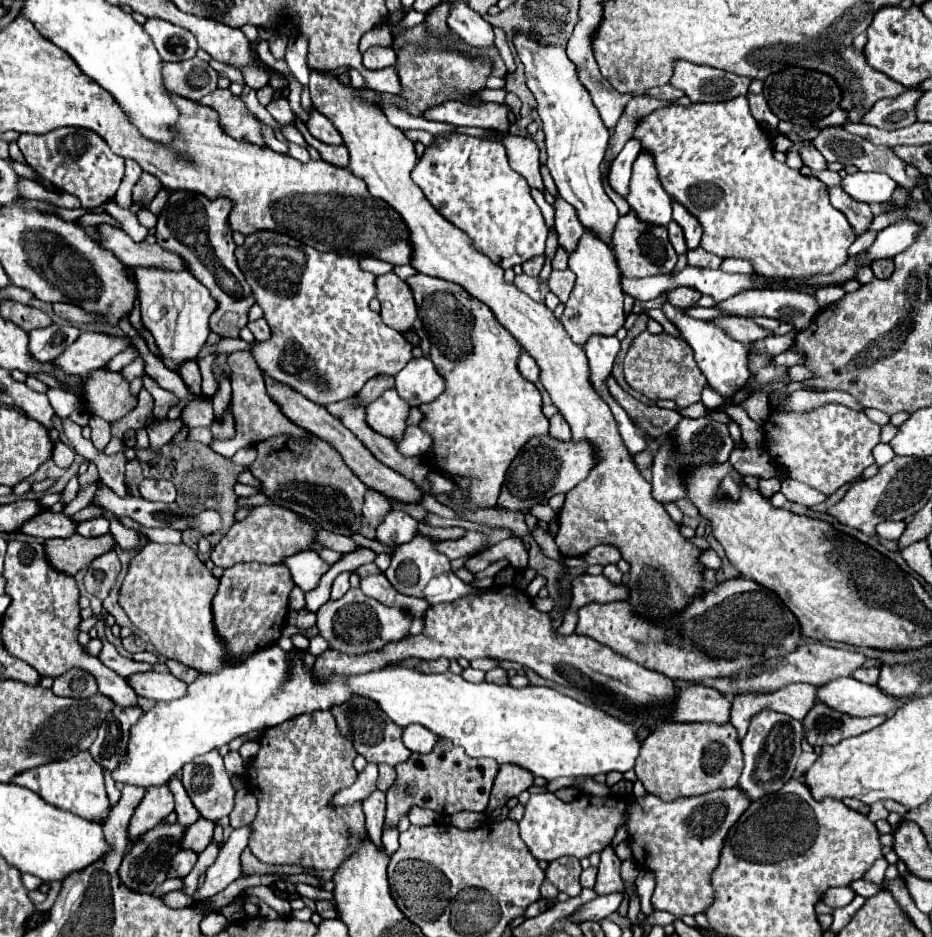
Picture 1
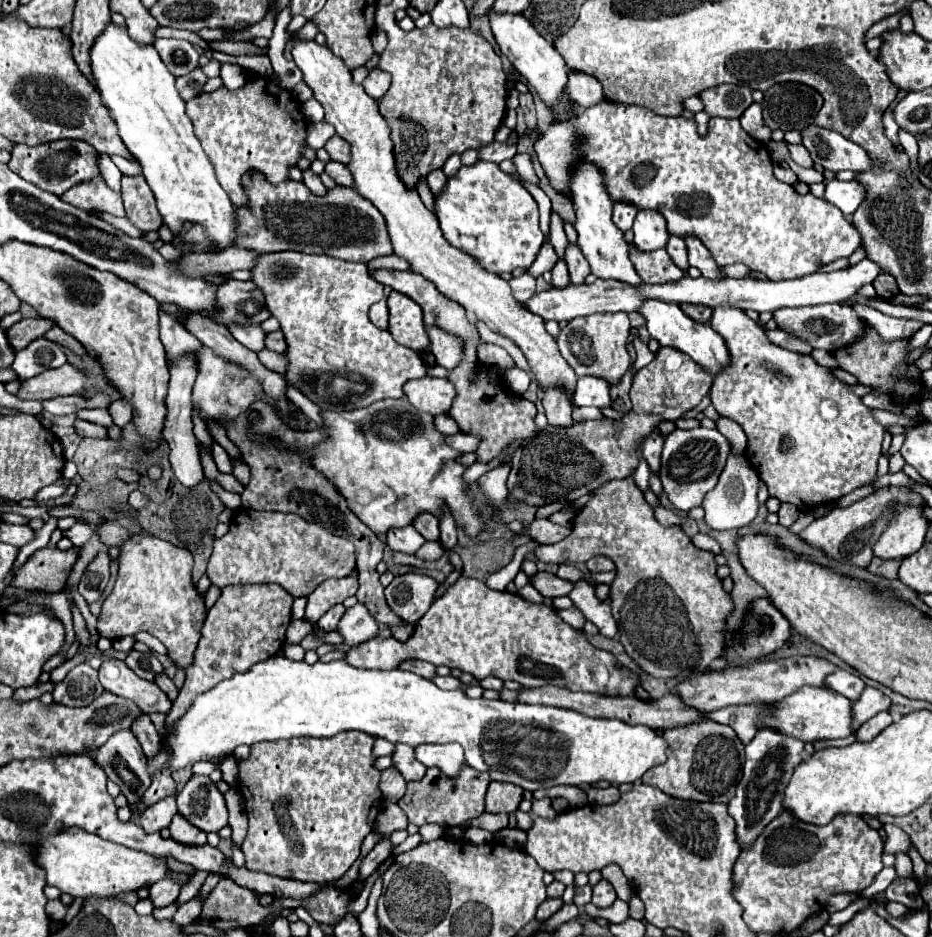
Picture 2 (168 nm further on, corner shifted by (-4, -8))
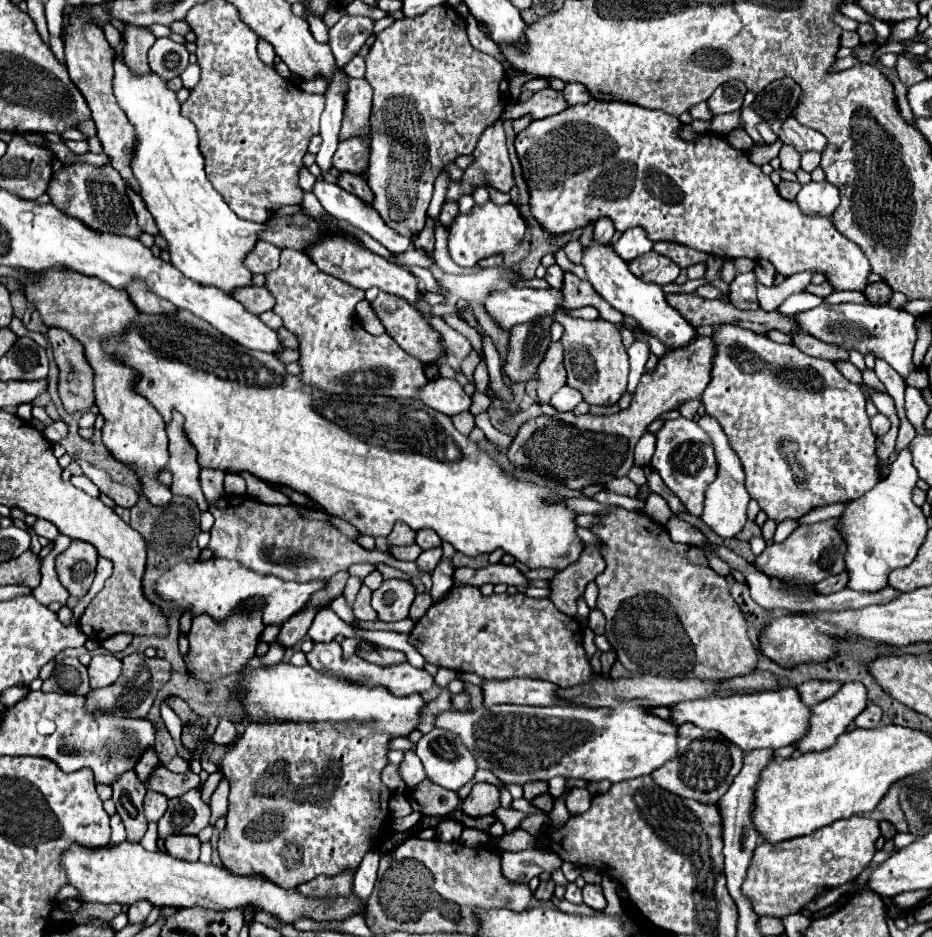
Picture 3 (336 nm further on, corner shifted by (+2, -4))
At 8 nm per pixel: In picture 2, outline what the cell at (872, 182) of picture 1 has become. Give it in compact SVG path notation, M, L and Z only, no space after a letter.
M856 180L852 182L828 182L826 184L826 196L830 204L838 206L846 218L852 218L852 214L858 210L858 206L866 200L866 188L858 184Z

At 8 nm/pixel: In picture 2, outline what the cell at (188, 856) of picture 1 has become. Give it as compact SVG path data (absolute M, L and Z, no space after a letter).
M166 876L158 882L154 882L154 886L150 886L150 898L154 900L156 908L166 906L166 904L172 904L178 898L180 888L182 886L178 886L178 882L174 882L174 878Z

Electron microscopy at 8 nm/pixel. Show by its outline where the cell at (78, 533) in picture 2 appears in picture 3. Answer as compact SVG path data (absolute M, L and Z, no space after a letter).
M36 520L36 522L32 524L32 530L34 530L38 536L44 536L44 538L48 538L48 540L54 540L54 538L58 536L56 526L54 526L52 522L48 522L48 520Z

